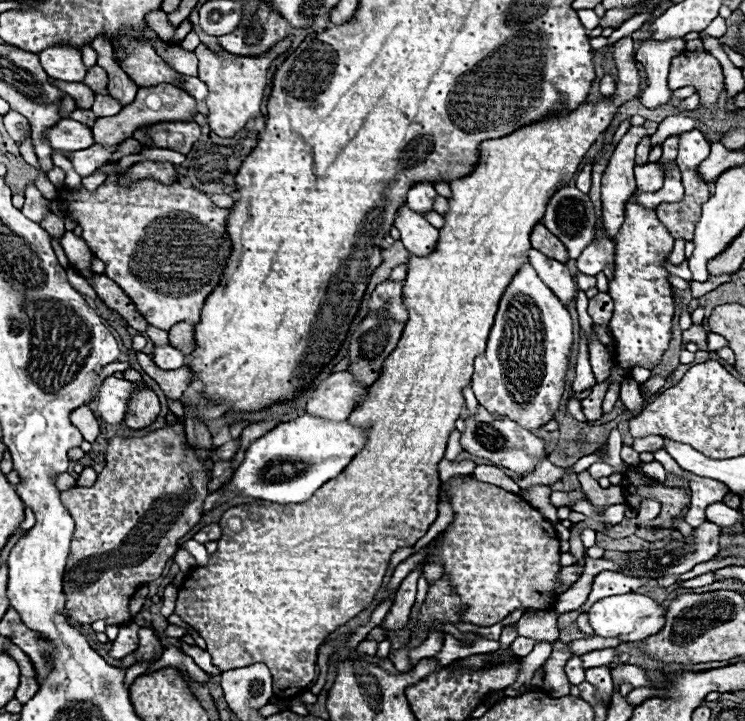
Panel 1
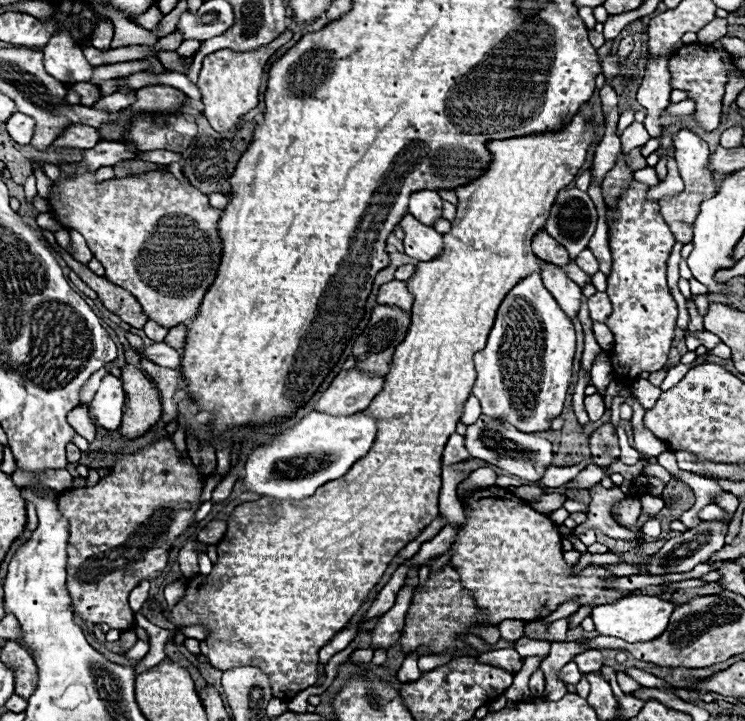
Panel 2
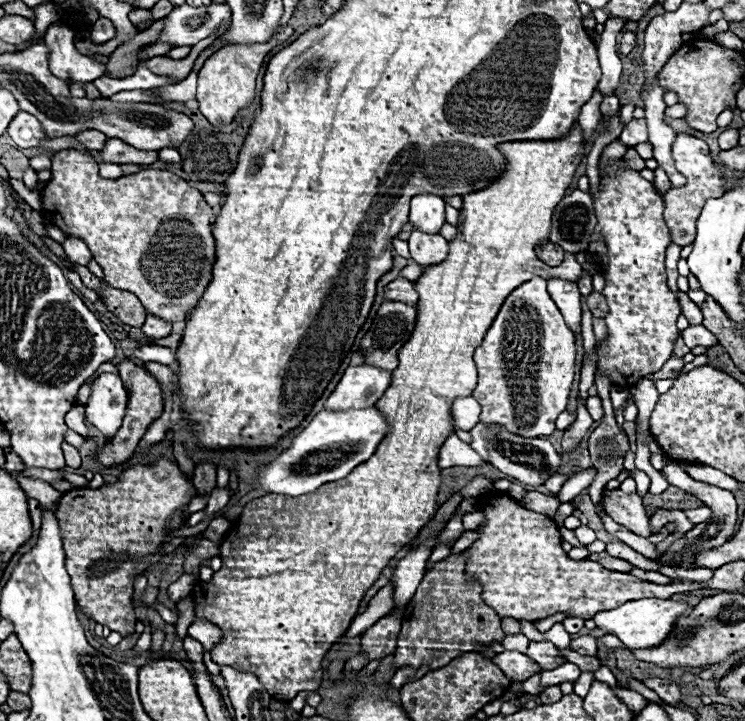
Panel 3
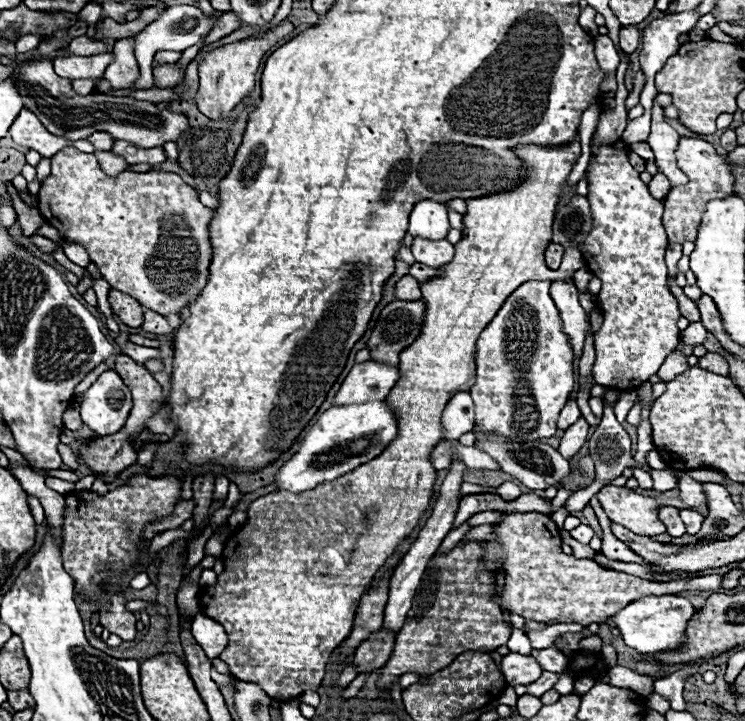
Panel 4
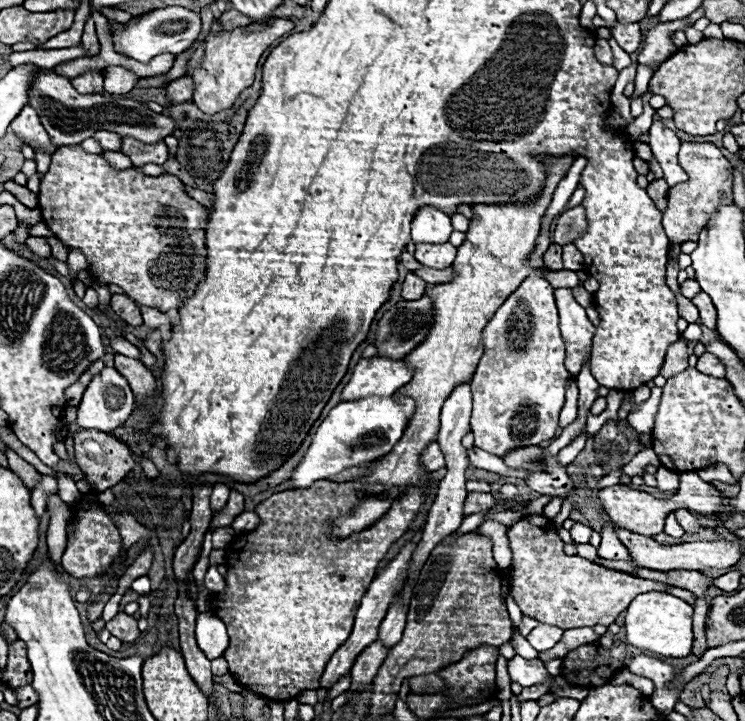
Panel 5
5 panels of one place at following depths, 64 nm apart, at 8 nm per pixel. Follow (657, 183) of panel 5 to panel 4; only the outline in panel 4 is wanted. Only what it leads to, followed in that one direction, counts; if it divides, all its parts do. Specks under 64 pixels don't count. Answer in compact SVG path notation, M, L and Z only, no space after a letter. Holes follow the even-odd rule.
M658 172L648 183L648 188L654 198L663 201L670 191L671 185L667 177L661 172Z

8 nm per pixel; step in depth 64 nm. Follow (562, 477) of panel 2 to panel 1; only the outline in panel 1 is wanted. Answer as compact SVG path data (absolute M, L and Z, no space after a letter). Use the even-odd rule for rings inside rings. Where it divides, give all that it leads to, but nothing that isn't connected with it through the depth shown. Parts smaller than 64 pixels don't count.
M614 428L612 432L610 432L610 436L608 436L608 442L606 442L606 446L602 448L602 450L598 450L598 452L594 452L594 454L588 454L588 456L582 456L572 468L574 468L574 472L578 474L578 470L586 470L586 468L590 468L592 464L596 464L596 462L604 462L604 464L610 464L612 468L616 468L616 472L620 472L626 464L624 464L624 460L620 458L620 450L622 450L622 438L620 438L620 434L618 434L618 430ZM542 458L536 466L534 466L534 470L528 474L528 476L524 476L518 484L520 484L520 488L530 488L530 486L552 486L556 480L560 480L564 474L568 472L568 468L558 468L558 466L554 466L548 458Z

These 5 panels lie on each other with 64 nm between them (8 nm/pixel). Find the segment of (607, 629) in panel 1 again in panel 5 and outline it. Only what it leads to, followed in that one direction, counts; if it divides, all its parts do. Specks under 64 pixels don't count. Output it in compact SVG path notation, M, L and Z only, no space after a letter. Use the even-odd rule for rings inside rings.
M646 592L636 596L626 608L624 630L626 644L640 648L642 652L652 652L670 658L684 658L692 650L692 612L694 608L666 592Z

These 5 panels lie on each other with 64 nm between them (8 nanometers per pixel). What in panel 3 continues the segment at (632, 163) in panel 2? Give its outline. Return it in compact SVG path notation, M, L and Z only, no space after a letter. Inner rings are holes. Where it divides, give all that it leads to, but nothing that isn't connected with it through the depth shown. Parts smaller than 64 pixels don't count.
M628 148L628 152L624 154L624 158L622 158L632 170L644 170L646 168L646 164L644 164L644 158L640 158L638 156L638 152L634 150L634 148Z

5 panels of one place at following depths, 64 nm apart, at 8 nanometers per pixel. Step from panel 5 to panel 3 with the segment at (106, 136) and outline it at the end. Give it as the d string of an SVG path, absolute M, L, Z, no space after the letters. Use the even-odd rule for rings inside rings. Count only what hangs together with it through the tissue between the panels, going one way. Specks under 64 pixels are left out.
M82 130L74 136L82 146L86 146L88 150L100 150L100 146L104 146L104 142L108 140L102 132L98 130Z

